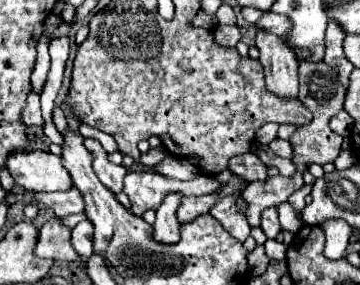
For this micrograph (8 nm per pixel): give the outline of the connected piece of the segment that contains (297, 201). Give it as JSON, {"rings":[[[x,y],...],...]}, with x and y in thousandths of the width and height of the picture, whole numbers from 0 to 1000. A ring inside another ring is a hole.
{"rings":[[[842,649],[836,663],[825,667],[808,691],[800,695],[800,709],[828,740],[831,768],[836,772],[839,793],[844,782],[839,779],[836,747],[844,726],[850,723],[847,691],[861,681],[867,667],[867,649]]]}

